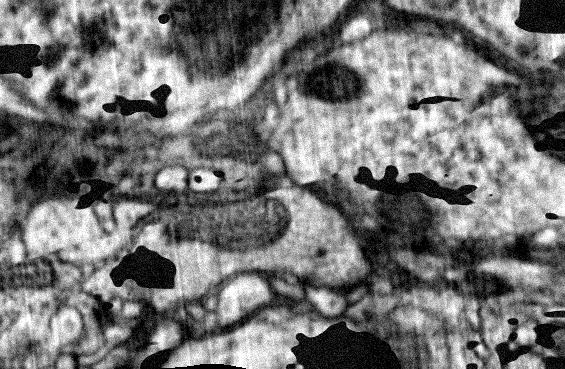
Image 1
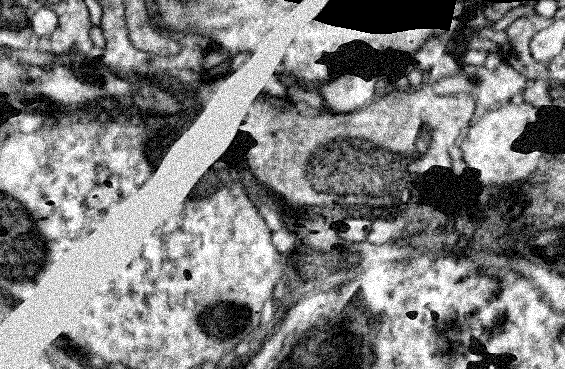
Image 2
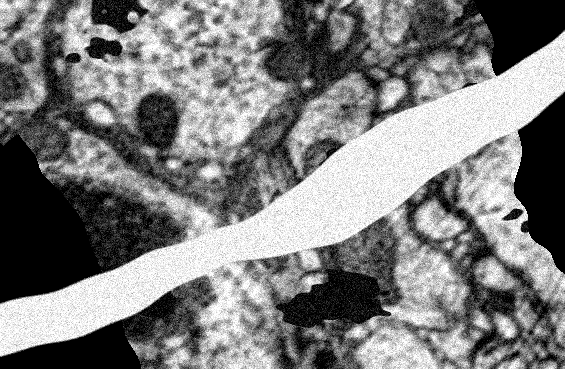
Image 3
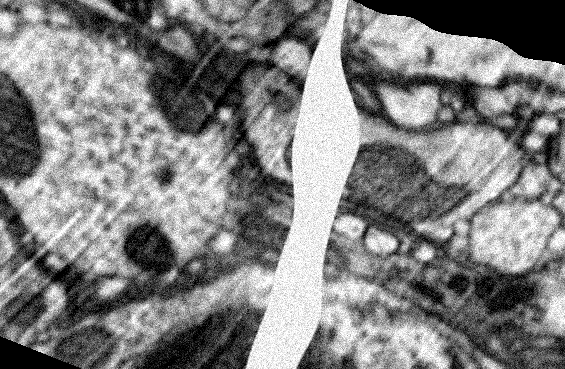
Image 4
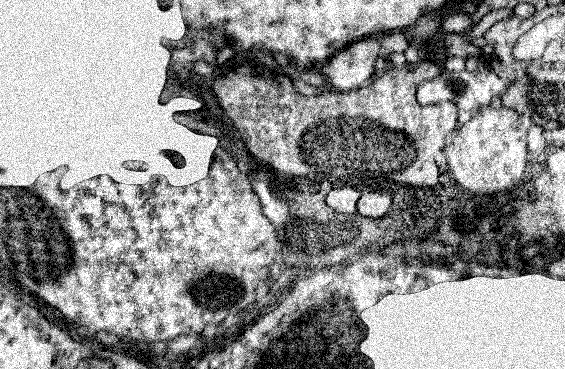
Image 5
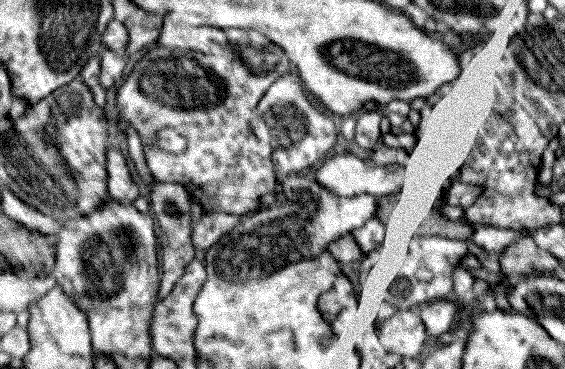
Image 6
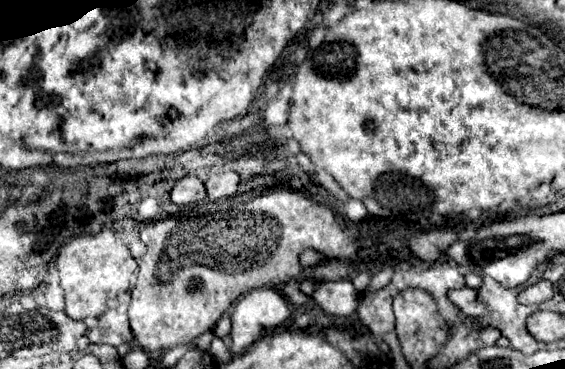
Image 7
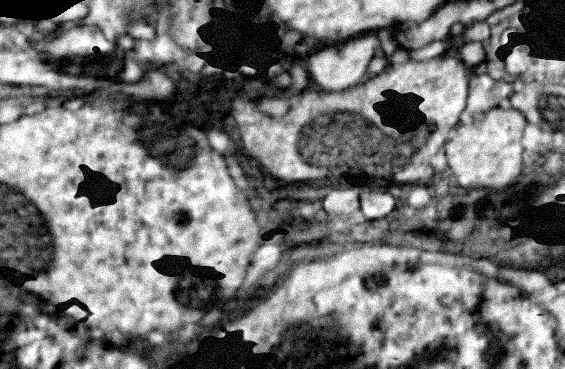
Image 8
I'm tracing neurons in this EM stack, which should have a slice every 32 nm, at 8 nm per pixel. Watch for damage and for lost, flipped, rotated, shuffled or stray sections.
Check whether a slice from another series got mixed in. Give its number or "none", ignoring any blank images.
6

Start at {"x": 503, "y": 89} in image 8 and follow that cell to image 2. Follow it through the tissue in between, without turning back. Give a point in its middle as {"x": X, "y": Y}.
{"x": 490, "y": 87}

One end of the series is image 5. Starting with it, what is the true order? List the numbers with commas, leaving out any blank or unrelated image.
5, 2, 1, 3, 4, 7, 8

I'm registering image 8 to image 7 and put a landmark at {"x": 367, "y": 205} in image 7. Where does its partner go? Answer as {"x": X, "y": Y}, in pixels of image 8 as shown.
{"x": 207, "y": 142}

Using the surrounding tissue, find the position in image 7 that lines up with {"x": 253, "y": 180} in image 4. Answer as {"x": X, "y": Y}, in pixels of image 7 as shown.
{"x": 291, "y": 179}

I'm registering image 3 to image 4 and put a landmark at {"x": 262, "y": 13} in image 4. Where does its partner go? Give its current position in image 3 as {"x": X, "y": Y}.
{"x": 411, "y": 52}

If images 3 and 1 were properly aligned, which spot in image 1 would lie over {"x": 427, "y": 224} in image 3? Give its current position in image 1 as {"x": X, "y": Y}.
{"x": 243, "y": 287}

